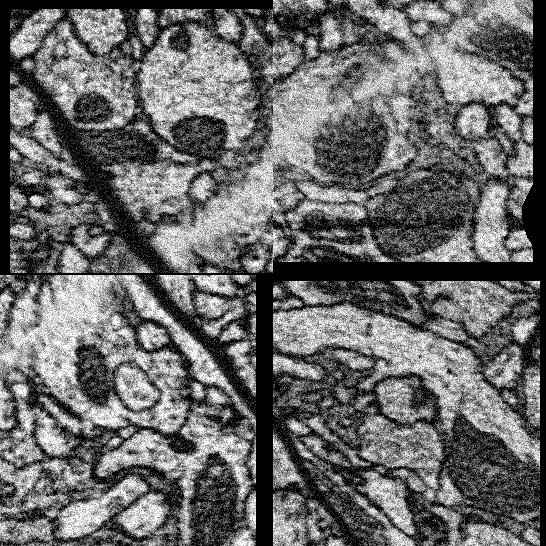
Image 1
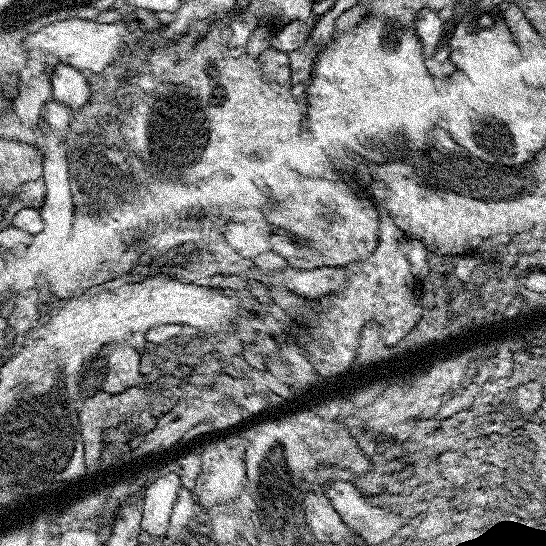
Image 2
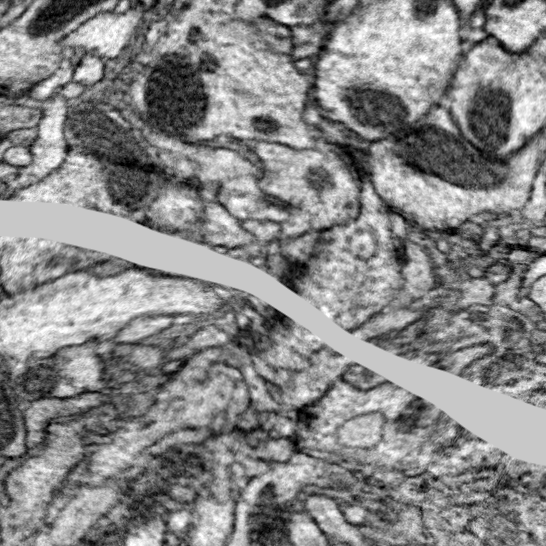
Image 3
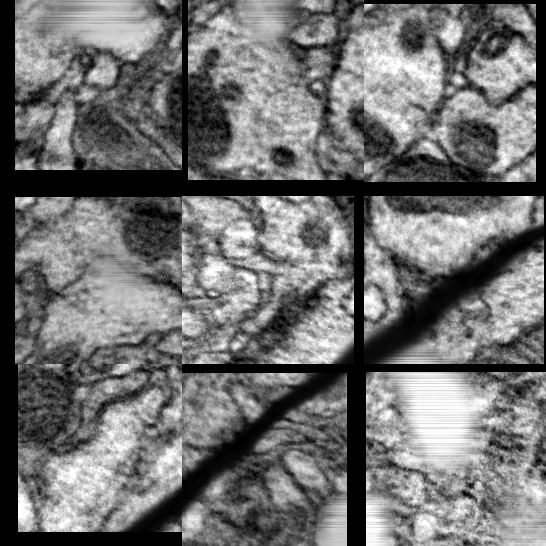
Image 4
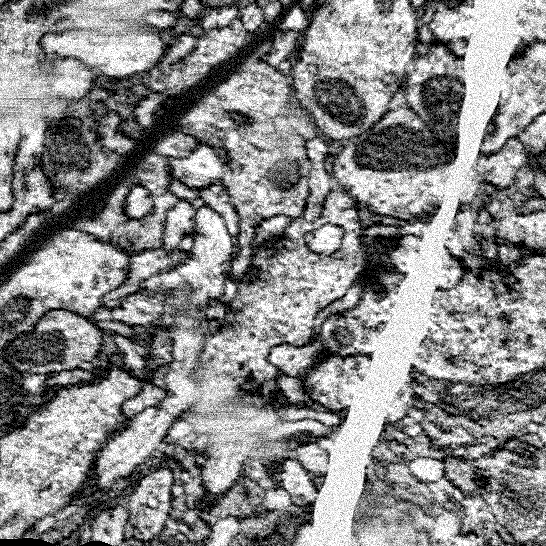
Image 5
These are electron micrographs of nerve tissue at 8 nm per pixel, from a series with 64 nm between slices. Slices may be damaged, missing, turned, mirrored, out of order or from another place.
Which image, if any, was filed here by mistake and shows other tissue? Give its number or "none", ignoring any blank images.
none

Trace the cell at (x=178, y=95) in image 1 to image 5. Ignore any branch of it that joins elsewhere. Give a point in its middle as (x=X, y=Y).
(x=356, y=52)

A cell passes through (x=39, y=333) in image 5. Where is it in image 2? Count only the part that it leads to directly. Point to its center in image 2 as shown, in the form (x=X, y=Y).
(x=117, y=366)

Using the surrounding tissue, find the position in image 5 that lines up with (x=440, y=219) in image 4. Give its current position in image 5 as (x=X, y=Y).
(x=411, y=177)

